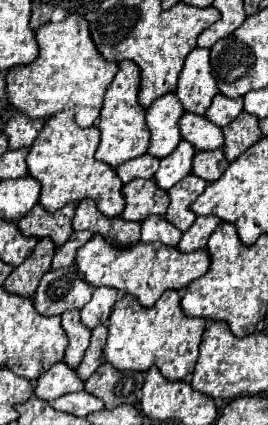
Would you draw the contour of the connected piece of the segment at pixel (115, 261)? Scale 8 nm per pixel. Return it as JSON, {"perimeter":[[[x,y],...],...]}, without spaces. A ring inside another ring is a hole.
{"perimeter":[[[94,234],[92,240],[86,242],[76,254],[78,270],[84,280],[92,286],[112,286],[126,294],[138,296],[144,306],[154,306],[164,290],[180,290],[188,286],[192,280],[200,278],[210,268],[210,256],[206,250],[196,250],[192,254],[182,254],[178,248],[170,248],[170,256],[166,260],[158,260],[158,250],[162,244],[158,242],[138,242],[130,248],[118,248],[104,240],[104,236]]]}

